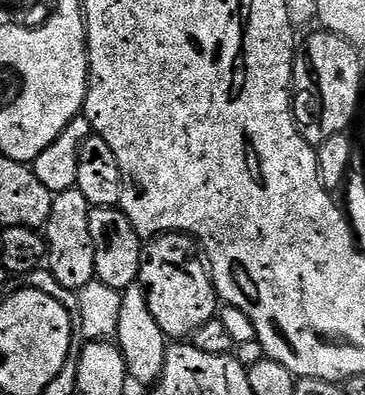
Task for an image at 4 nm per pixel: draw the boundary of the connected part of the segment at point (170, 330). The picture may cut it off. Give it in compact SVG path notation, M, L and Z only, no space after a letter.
M165 233L155 236L143 248L138 283L144 287L149 309L154 315L154 319L158 321L158 325L161 326L162 333L169 340L187 340L195 331L202 329L202 325L206 325L206 321L217 318L218 296L216 285L213 283L209 268L202 258L201 248L198 246L197 240L193 239L191 235Z

